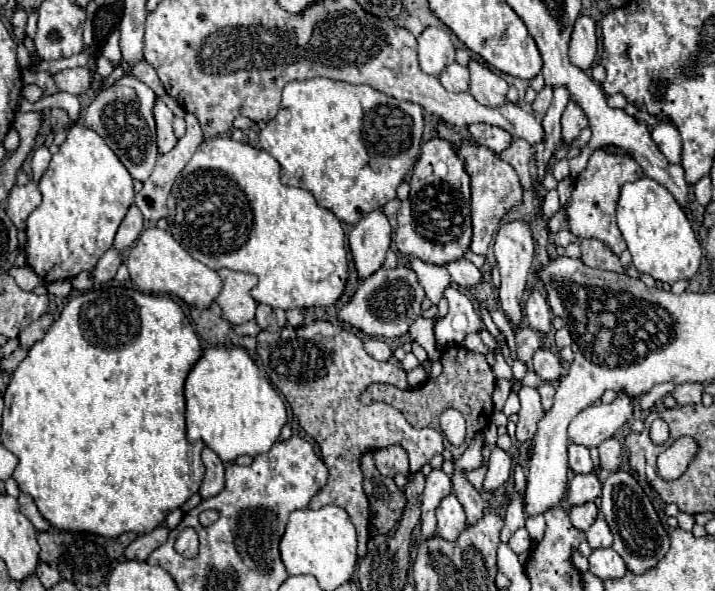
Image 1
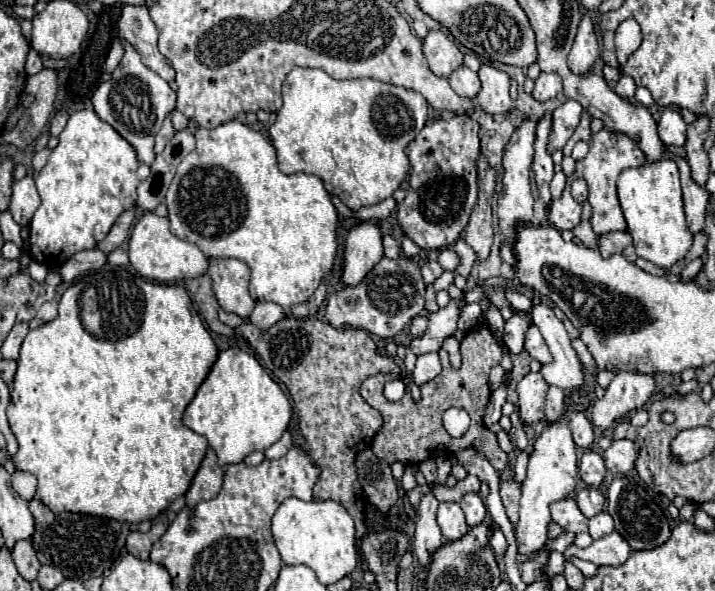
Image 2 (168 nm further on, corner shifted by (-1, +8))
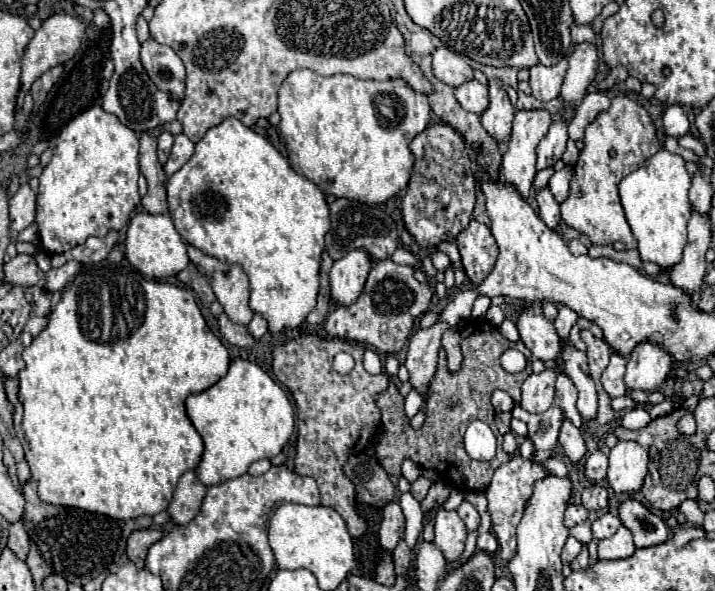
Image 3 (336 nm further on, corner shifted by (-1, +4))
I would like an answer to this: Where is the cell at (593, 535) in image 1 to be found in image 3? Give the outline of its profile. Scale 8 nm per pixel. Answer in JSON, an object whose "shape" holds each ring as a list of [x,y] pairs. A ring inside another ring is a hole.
{"shape":[[[606,513],[606,515],[602,515],[602,517],[598,517],[596,521],[592,521],[592,535],[594,535],[594,539],[606,539],[606,537],[610,537],[610,535],[614,535],[616,531],[618,531],[618,527],[622,525],[622,521],[616,517],[616,515],[610,515],[610,513]]]}

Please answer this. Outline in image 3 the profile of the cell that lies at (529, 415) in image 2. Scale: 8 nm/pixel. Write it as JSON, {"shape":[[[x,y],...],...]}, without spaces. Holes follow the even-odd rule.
{"shape":[[[546,365],[542,373],[532,373],[522,383],[522,407],[528,413],[544,413],[554,405],[554,381],[556,371],[552,365]]]}

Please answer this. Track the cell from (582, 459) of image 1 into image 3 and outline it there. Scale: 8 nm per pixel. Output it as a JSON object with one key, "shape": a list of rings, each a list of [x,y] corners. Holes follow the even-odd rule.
{"shape":[[[560,373],[556,379],[556,405],[560,405],[566,413],[566,419],[572,421],[576,427],[582,427],[582,417],[576,409],[576,397],[578,391],[574,387],[574,383],[570,383],[570,377],[566,373]]]}

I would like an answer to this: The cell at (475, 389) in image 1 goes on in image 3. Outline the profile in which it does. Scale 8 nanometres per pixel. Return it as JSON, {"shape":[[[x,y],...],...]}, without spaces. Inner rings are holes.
{"shape":[[[486,319],[466,321],[466,325],[460,327],[460,349],[464,353],[462,367],[456,373],[450,373],[448,363],[446,363],[446,353],[444,353],[444,349],[440,349],[438,369],[436,369],[434,379],[430,381],[430,387],[426,393],[426,421],[424,421],[422,429],[418,429],[418,431],[414,431],[410,427],[410,421],[404,415],[404,398],[400,395],[395,383],[390,381],[388,391],[384,391],[378,397],[378,407],[382,409],[384,433],[376,447],[376,455],[388,475],[400,475],[400,465],[404,459],[412,459],[422,469],[432,469],[438,475],[442,475],[442,479],[450,487],[472,489],[472,491],[474,489],[484,491],[488,487],[494,471],[510,459],[510,455],[506,451],[502,451],[502,447],[500,447],[502,435],[496,429],[492,429],[494,435],[498,437],[498,451],[496,451],[494,459],[474,461],[464,451],[464,431],[476,419],[486,421],[490,427],[494,427],[494,407],[490,407],[490,395],[494,389],[500,387],[502,379],[512,377],[502,371],[500,361],[498,361],[502,351],[506,351],[510,347],[520,349],[528,359],[526,369],[520,373],[520,383],[522,383],[532,373],[532,353],[524,347],[524,343],[522,341],[510,343]]]}

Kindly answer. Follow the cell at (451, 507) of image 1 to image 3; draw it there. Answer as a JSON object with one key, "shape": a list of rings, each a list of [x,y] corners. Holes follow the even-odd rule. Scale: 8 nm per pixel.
{"shape":[[[438,509],[434,517],[434,543],[448,561],[456,561],[466,543],[466,529],[456,511]]]}

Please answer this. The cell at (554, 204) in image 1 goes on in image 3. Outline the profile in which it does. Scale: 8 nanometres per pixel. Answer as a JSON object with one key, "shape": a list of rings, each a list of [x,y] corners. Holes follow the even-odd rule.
{"shape":[[[564,165],[562,169],[554,171],[554,175],[548,181],[548,189],[552,191],[552,195],[556,197],[558,203],[566,201],[568,195],[570,195],[570,179],[572,179],[572,173],[574,173],[574,169],[570,165]]]}

